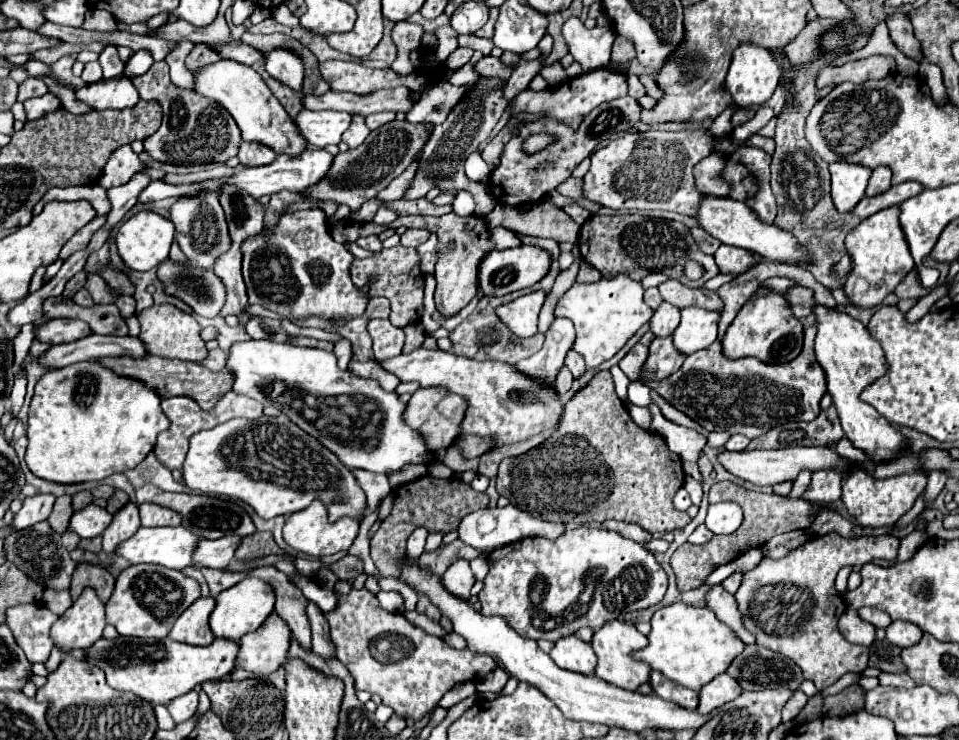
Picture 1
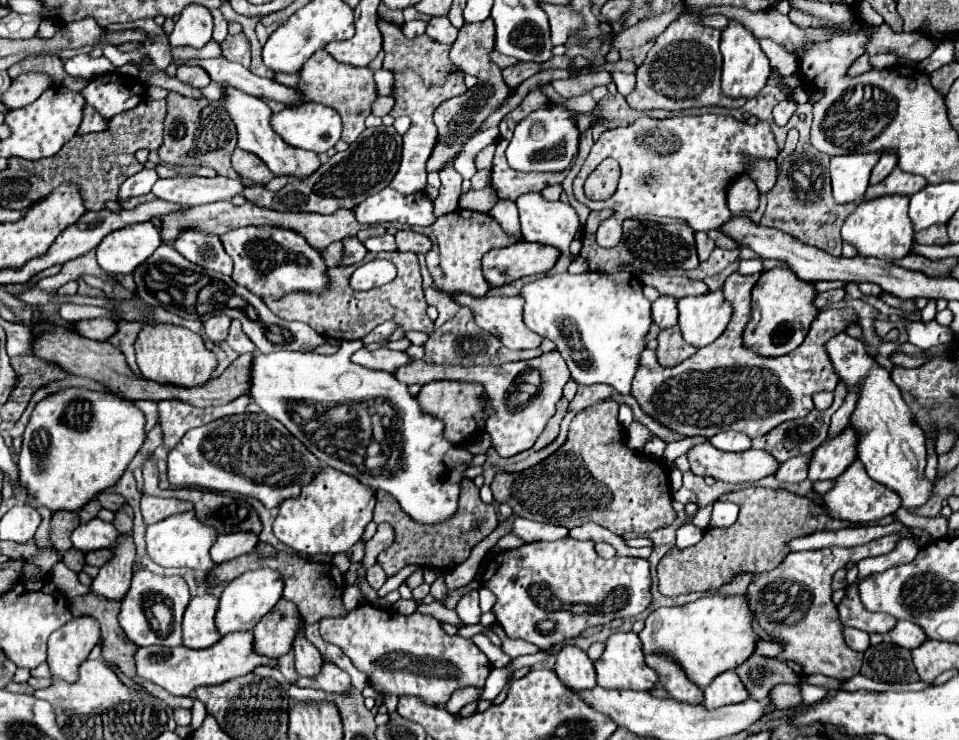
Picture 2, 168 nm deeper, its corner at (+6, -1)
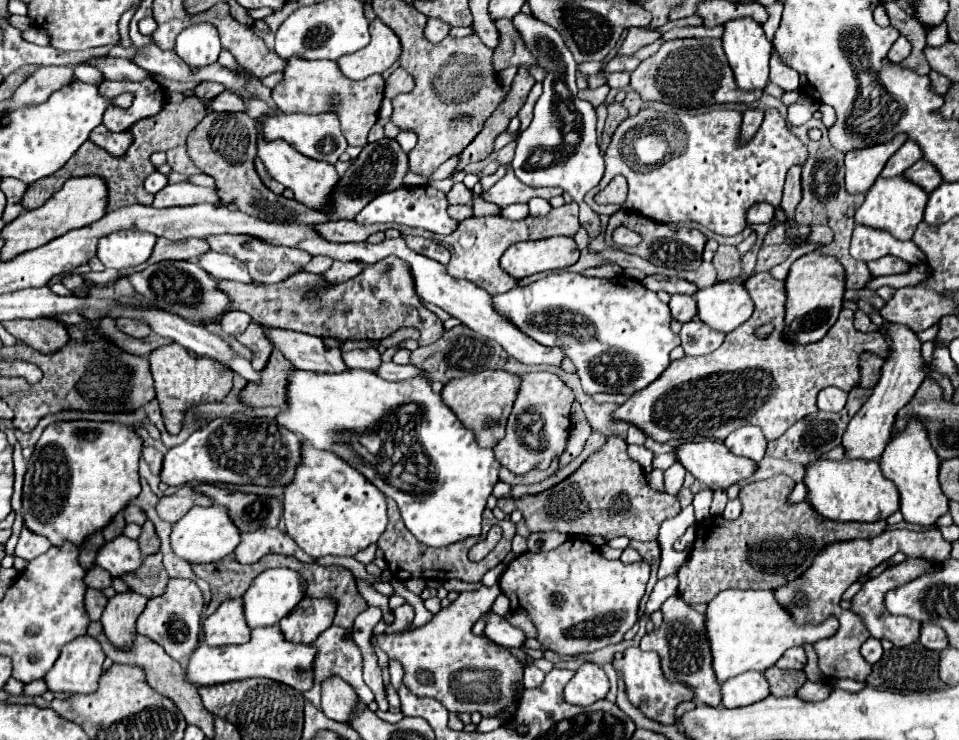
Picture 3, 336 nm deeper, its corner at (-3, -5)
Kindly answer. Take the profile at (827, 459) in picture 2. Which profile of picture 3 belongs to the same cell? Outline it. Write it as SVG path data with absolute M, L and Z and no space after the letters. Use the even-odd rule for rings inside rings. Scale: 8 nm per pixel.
M890 324L888 334L894 340L892 354L882 366L882 376L878 384L872 390L872 396L866 400L866 404L856 412L856 416L850 420L844 436L842 436L842 446L846 450L848 460L878 460L886 448L888 436L892 436L894 430L894 420L900 408L908 404L908 400L914 396L916 388L924 380L922 372L922 356L920 356L920 340L918 336L900 324Z

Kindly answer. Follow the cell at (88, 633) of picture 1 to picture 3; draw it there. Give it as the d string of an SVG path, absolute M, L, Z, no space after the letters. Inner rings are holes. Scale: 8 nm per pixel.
M84 634L64 644L60 658L54 662L52 670L44 676L48 690L68 692L68 694L90 694L98 688L98 678L102 674L104 652L96 638Z

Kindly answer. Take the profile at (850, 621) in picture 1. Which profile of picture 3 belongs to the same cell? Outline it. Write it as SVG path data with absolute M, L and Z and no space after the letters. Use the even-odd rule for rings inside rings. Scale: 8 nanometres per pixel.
M868 638L864 644L862 644L862 656L870 662L870 664L876 664L878 660L880 660L880 656L882 656L882 644L878 642L878 640L874 640L874 638Z

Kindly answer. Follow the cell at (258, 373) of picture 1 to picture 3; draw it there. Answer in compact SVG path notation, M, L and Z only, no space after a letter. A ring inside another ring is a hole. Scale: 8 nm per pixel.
M346 368L344 372L338 374L318 374L318 372L308 372L308 370L290 370L288 372L288 384L286 384L286 408L280 410L280 414L276 416L276 420L282 426L288 426L288 430L296 432L302 440L310 442L316 450L328 450L334 452L336 456L340 456L344 462L348 462L352 468L356 468L362 476L366 476L384 496L390 496L392 500L396 500L402 520L406 524L406 528L424 544L440 548L440 546L448 546L456 540L464 540L468 536L478 536L480 534L480 522L482 522L482 510L486 506L486 500L494 488L494 484L498 482L498 468L500 462L494 458L492 450L482 450L476 442L472 432L468 432L458 418L454 416L454 412L442 402L440 394L434 394L430 388L430 382L424 378L410 378L410 380L402 380L402 382L388 382L384 378L380 378L378 374L370 372L370 370L350 370Z

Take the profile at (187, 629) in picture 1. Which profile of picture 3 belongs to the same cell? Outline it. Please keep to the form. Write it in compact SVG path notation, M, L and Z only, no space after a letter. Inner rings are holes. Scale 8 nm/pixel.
M242 598L222 602L214 614L202 620L202 636L208 646L230 646L248 642L250 628L244 624Z

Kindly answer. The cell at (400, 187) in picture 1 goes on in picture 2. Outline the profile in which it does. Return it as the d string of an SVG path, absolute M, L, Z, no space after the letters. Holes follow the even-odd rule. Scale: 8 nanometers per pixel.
M377 18L377 22L379 22L379 30L383 34L383 52L385 52L383 68L389 70L393 74L393 80L395 80L393 92L391 92L391 96L395 98L395 106L389 114L393 118L399 118L399 116L411 118L411 128L403 136L401 166L399 166L399 172L395 174L395 178L389 186L401 194L413 194L413 192L419 192L427 186L425 164L431 156L431 148L435 148L435 136L437 136L431 116L443 100L453 98L453 96L461 96L463 92L467 92L467 86L463 82L465 74L461 68L457 68L449 60L451 46L435 42L427 34L409 40L403 36L401 26L387 22L383 18Z

